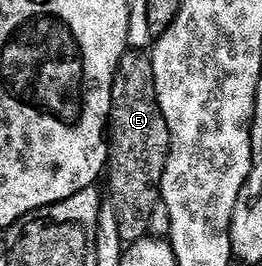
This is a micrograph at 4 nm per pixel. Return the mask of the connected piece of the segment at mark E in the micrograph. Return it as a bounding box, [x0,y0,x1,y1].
[107,49,170,245]

